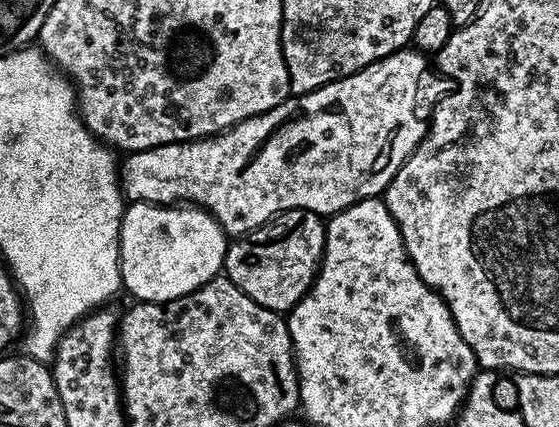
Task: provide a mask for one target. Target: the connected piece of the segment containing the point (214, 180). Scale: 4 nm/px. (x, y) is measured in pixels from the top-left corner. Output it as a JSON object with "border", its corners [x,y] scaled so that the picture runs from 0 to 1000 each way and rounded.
{"border":[[[716,117],[669,141],[630,178],[614,178],[558,215],[522,220],[488,258],[438,276],[386,319],[225,358],[213,384],[213,438],[234,473],[301,482],[340,473],[360,485],[413,557],[438,553],[501,496],[526,487],[597,501],[640,468],[676,461],[767,307],[758,274],[755,281],[742,265],[750,185],[764,141],[748,117]]]}

